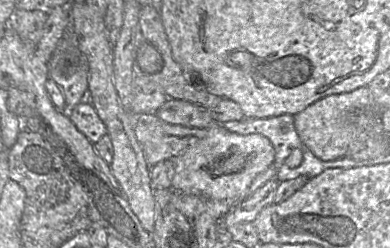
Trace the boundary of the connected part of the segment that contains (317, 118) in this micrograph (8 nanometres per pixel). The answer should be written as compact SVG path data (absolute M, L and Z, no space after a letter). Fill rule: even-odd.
M368 86L351 92L333 94L319 99L294 115L294 127L301 142L319 159L332 161L347 157L347 151L354 140L355 116L361 111L372 111L374 98Z

